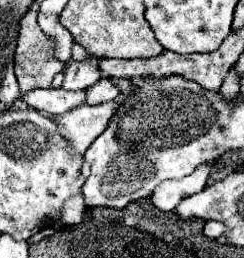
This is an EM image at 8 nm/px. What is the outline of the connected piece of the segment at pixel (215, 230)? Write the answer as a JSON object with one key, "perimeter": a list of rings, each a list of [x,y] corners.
{"perimeter":[[[206,221],[206,225],[204,225],[204,235],[212,237],[212,239],[218,239],[220,235],[224,235],[224,231],[226,231],[226,227],[220,221]]]}

